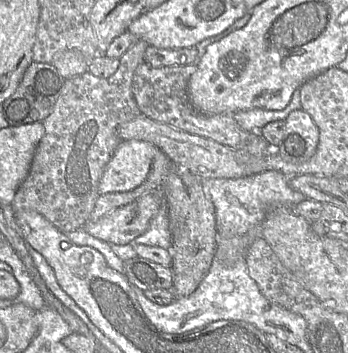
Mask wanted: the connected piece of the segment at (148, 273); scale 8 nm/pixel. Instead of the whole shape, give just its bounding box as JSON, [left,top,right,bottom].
[123,256,173,290]

